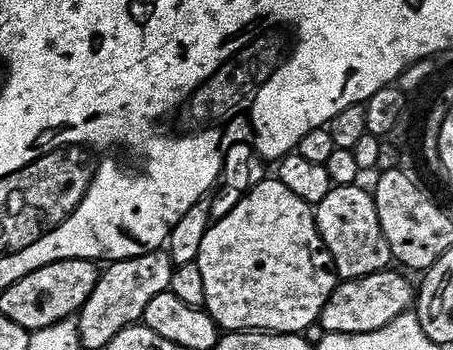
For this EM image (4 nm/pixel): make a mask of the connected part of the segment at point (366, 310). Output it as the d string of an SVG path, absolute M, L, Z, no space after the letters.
M399 268L380 269L365 277L350 277L334 287L330 299L322 307L318 320L327 333L361 333L378 331L390 319L409 312L414 305L414 285L411 285Z

